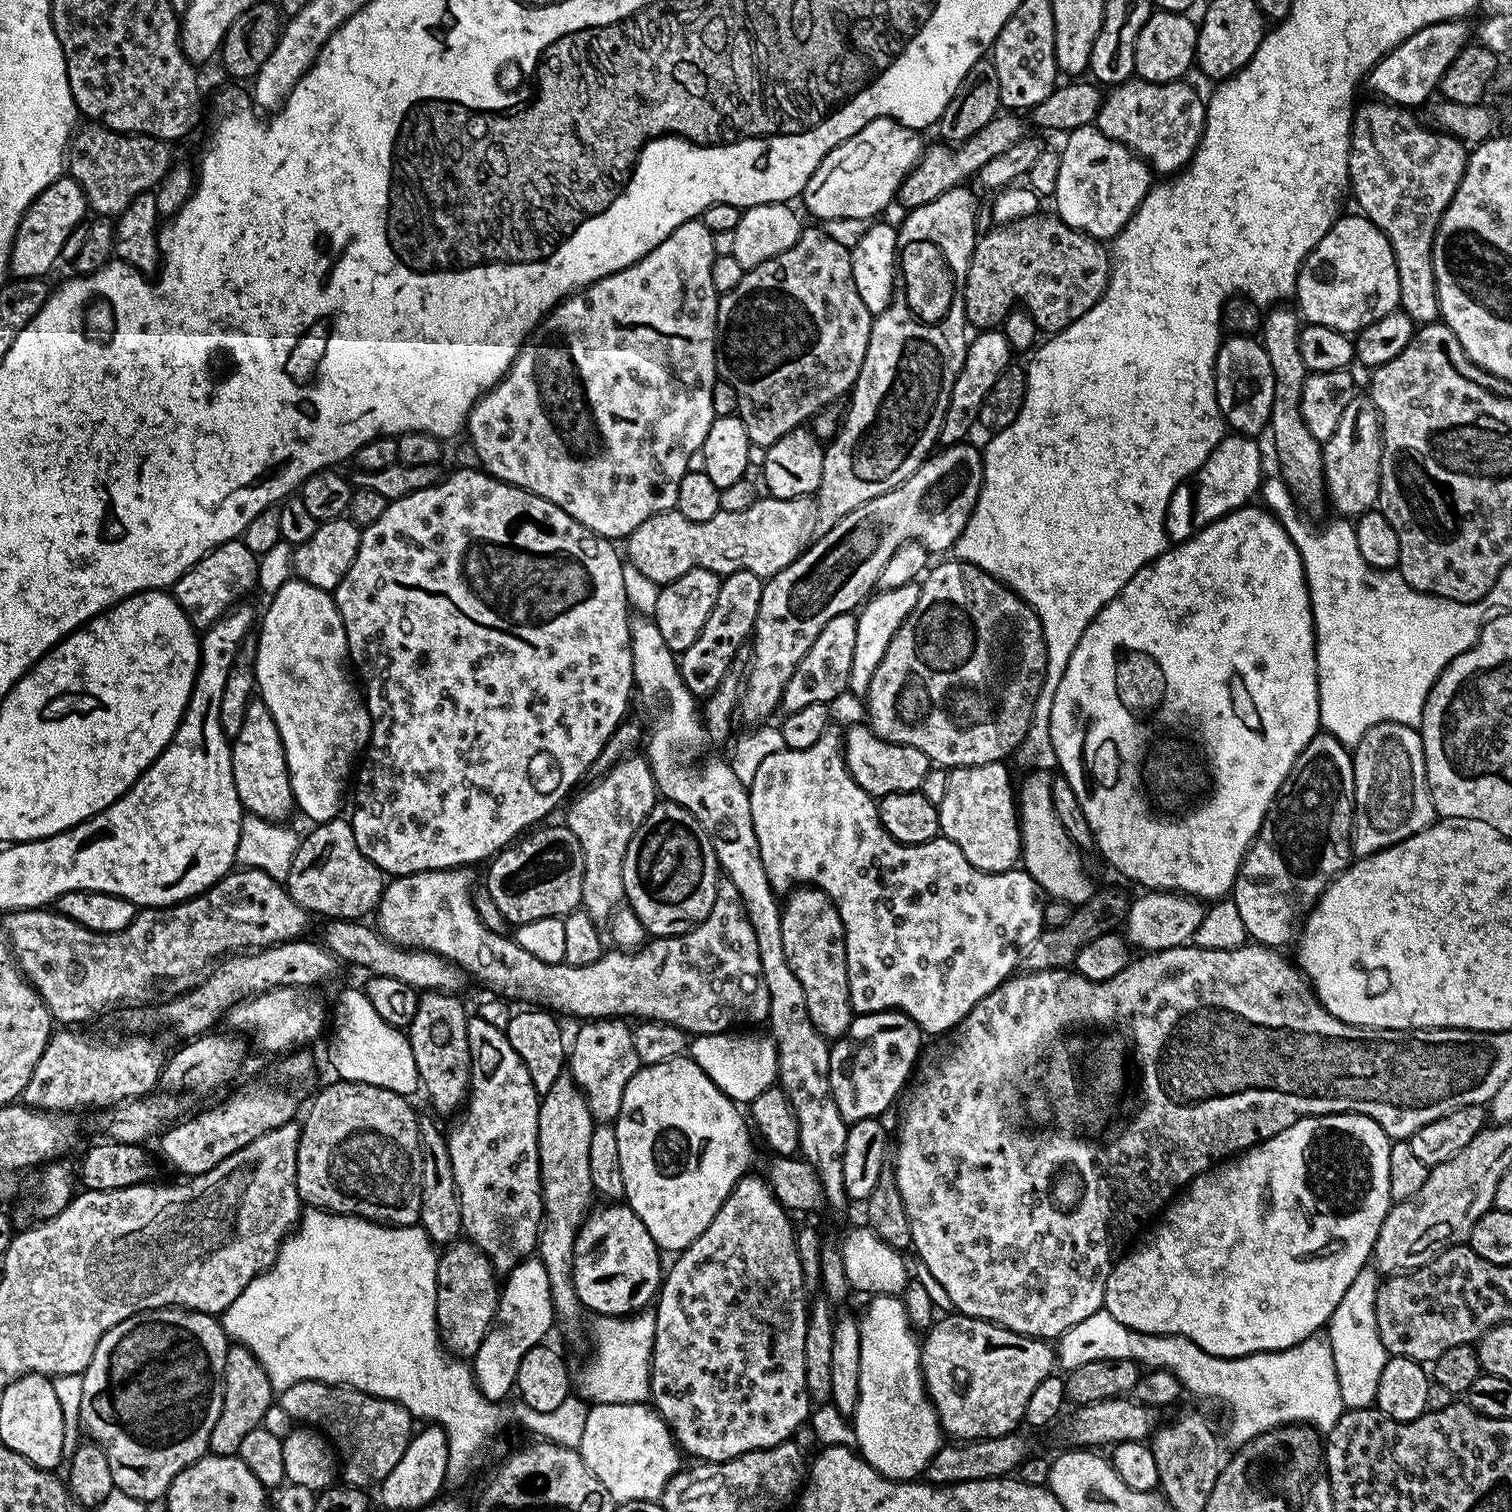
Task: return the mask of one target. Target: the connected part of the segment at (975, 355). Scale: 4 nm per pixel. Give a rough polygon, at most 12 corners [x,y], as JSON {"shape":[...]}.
{"shape":[[1000,330],[969,339],[942,418],[939,443],[962,444],[982,398],[1013,363]]}

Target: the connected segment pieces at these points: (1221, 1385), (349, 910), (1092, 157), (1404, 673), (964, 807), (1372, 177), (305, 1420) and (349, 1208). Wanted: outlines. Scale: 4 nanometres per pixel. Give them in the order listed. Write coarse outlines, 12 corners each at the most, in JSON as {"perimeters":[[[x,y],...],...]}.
{"perimeters":[[[1106,1311],[1054,1344],[1095,1360],[1164,1368],[1221,1400],[1229,1445],[1346,1410],[1327,1335],[1281,1352],[1215,1356]],[[347,819],[301,839],[286,881],[310,914],[360,920],[386,883]],[[1095,126],[1059,149],[1055,215],[1111,241],[1154,183]],[[1266,507],[1304,563],[1320,728],[1419,729],[1479,603],[1370,566],[1351,519]],[[1008,766],[951,769],[940,836],[983,872],[1022,860]],[[1379,98],[1352,118],[1350,192],[1386,234],[1399,311],[1440,320],[1432,247],[1463,140]],[[294,1382],[278,1402],[330,1441],[342,1480],[368,1490],[414,1435],[401,1404]],[[337,1079],[300,1124],[305,1205],[419,1225],[418,1115]]]}

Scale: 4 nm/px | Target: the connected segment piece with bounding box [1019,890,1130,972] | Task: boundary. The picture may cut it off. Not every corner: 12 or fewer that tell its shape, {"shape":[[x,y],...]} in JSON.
{"shape":[[1093,891],[1030,942],[1025,972],[1072,968],[1086,942],[1119,929],[1130,896]]}

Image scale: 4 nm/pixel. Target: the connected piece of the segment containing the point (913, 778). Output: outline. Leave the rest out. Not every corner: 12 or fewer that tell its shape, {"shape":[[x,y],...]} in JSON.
{"shape":[[867,723],[843,733],[844,765],[873,798],[914,792],[930,761]]}

